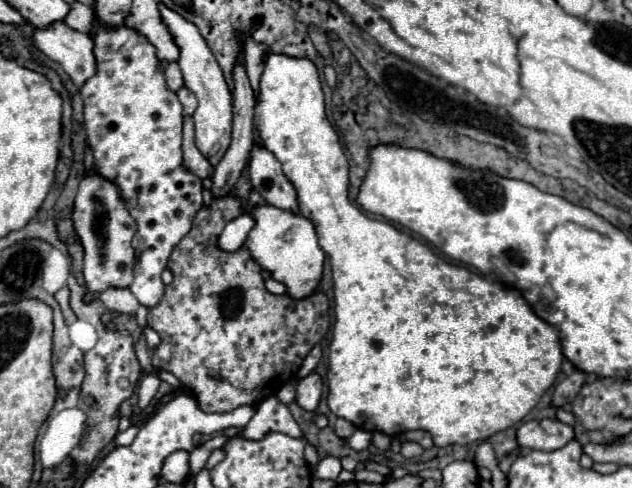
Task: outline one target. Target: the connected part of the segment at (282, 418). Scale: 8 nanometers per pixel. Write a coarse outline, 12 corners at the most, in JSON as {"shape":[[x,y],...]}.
{"shape":[[275,396],[257,406],[243,438],[259,440],[269,432],[303,438],[289,408]]}

